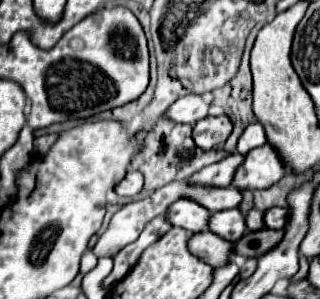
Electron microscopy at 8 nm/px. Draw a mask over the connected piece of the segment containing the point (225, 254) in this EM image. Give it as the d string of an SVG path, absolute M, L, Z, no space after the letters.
M200 232L190 238L190 252L212 268L220 268L230 262L230 254L234 252L234 244L214 236L214 232Z

